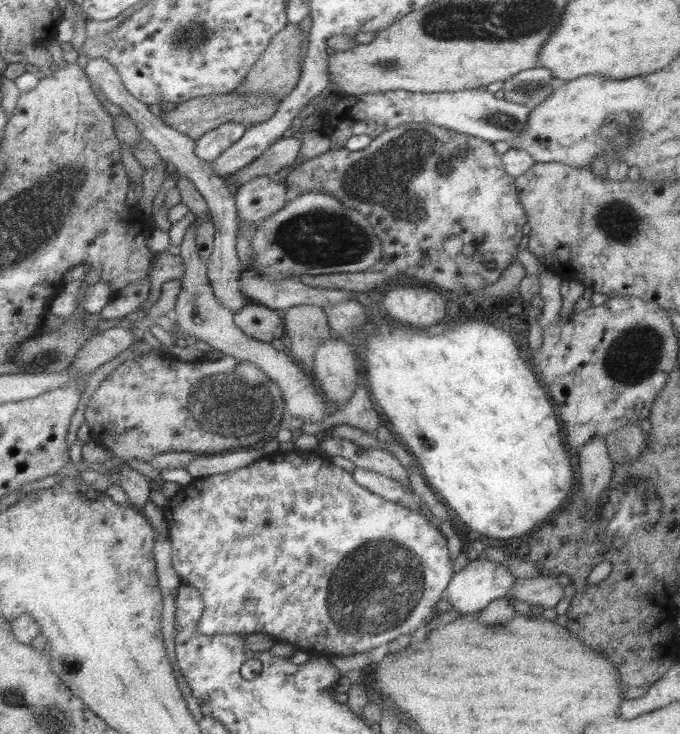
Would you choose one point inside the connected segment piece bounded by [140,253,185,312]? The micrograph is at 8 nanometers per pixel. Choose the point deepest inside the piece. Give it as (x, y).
(166, 268)

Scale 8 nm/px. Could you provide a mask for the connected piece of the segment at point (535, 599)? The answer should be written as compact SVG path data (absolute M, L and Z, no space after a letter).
M540 573L537 577L515 578L509 596L513 602L519 600L543 609L554 608L558 600L563 599L563 588L554 576Z

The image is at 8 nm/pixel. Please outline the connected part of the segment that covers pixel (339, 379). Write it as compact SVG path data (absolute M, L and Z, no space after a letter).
M333 335L317 345L311 374L326 402L333 404L335 410L341 409L352 396L358 380L357 356L348 343Z

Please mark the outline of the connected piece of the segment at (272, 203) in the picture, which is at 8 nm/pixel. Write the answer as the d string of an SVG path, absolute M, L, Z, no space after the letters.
M253 177L236 188L234 194L237 222L259 224L281 209L290 197L289 188L280 177Z

